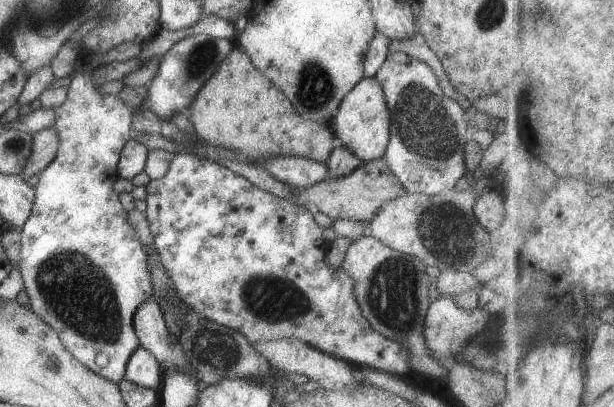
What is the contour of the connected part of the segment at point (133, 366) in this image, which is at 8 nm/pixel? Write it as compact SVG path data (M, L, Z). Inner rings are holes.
M138 346L132 353L125 369L125 377L145 388L160 388L163 367L154 354L144 346Z

